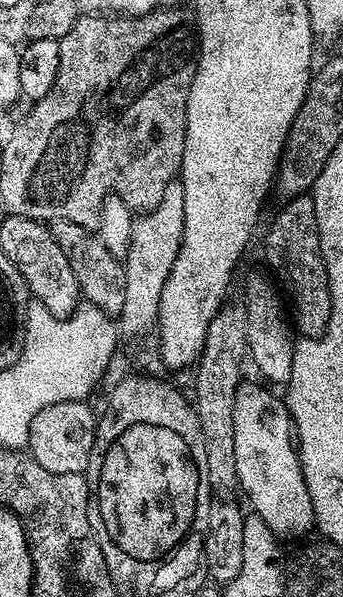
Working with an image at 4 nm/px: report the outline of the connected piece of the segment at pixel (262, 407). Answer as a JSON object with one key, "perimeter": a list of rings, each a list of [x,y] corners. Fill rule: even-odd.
{"perimeter":[[[250,380],[244,381],[235,394],[233,404],[233,452],[237,456],[237,486],[247,493],[251,501],[250,509],[258,514],[261,520],[274,532],[276,539],[299,538],[315,526],[313,502],[309,488],[305,488],[305,476],[299,463],[299,451],[293,437],[291,413],[287,410],[286,401],[266,390],[268,387],[254,386]]]}

